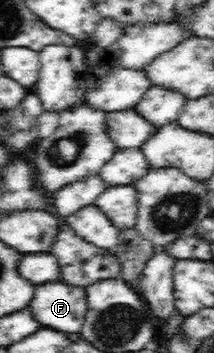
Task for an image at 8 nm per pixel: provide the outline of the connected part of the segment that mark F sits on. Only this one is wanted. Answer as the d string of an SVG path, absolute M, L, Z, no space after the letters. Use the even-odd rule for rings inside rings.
M61 283L37 285L31 311L43 328L80 333L83 317L88 313L89 297L83 287Z

